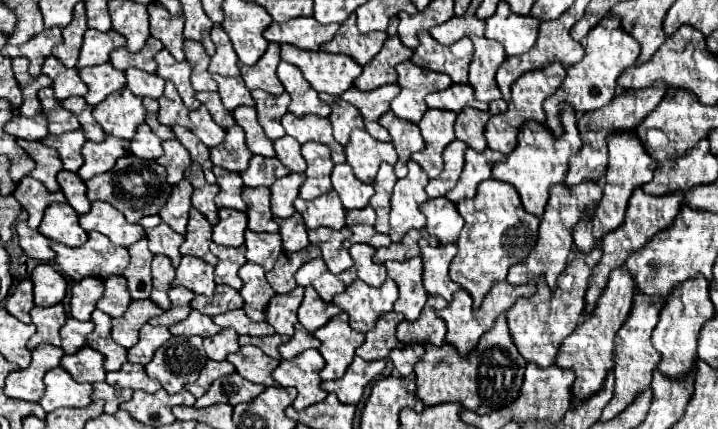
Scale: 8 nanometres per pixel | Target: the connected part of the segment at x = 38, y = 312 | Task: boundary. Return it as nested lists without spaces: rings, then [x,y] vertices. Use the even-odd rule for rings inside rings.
[[[56,303],[52,307],[34,307],[30,311],[32,323],[36,325],[36,333],[28,341],[28,349],[36,349],[40,343],[60,345],[60,329],[66,323],[66,313],[62,303]]]

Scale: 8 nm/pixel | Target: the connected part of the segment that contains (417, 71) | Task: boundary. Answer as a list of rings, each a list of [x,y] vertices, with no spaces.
[[[404,61],[398,69],[398,85],[400,95],[392,101],[392,111],[396,117],[418,123],[424,115],[426,107],[426,95],[434,91],[442,91],[452,85],[452,79],[444,73],[436,73],[424,67],[412,65],[412,61]]]

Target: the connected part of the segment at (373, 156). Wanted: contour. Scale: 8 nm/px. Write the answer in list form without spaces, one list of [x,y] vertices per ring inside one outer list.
[[[364,129],[352,131],[344,151],[348,165],[354,169],[354,175],[364,183],[374,181],[380,163],[396,163],[396,149],[390,143],[372,139],[372,135],[368,135]]]

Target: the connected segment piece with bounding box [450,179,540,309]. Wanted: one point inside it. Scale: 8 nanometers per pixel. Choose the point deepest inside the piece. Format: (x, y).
(498, 233)

